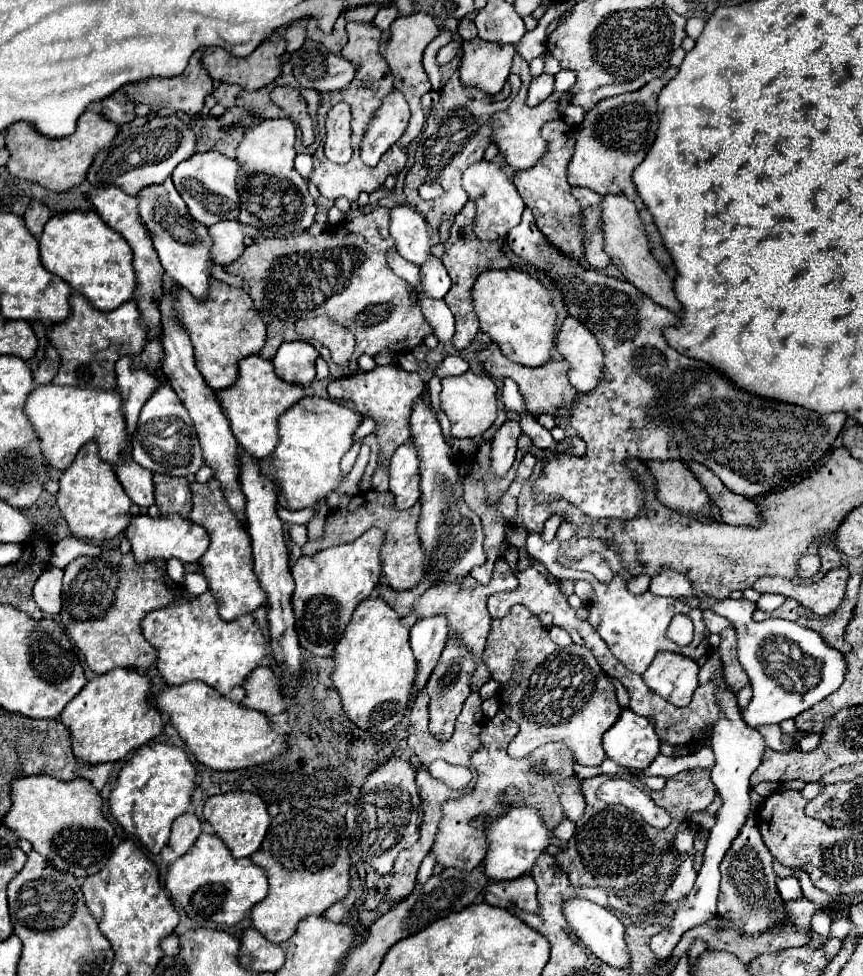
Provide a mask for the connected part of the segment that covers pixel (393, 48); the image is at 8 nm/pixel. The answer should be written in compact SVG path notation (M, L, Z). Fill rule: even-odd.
M413 13L409 17L399 17L393 21L391 29L389 29L389 39L385 45L381 45L381 55L383 59L389 63L391 67L391 73L395 77L395 87L405 95L409 107L411 107L411 121L409 121L409 127L405 129L403 137L397 141L397 145L401 147L409 147L409 143L421 133L423 129L423 121L425 121L425 113L423 109L419 107L419 101L421 101L421 95L425 95L427 91L431 91L431 83L425 75L425 69L423 69L423 51L425 47L439 35L439 25L433 17L429 17L427 13Z

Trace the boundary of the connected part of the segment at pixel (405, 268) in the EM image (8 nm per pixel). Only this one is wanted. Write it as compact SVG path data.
M391 249L391 251L387 253L387 265L389 265L389 269L391 269L397 277L409 281L415 289L419 289L419 267L417 267L417 265L413 265L411 261L405 261L395 249Z

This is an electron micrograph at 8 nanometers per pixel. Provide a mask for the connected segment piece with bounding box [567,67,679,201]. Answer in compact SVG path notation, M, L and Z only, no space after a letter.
M669 67L661 77L649 81L639 91L609 97L599 101L595 109L585 113L581 125L575 127L575 153L569 163L569 183L573 187L587 187L595 193L621 193L631 201L637 199L637 191L631 181L633 169L645 159L651 143L655 141L657 119L657 95L669 79L677 75L677 67Z

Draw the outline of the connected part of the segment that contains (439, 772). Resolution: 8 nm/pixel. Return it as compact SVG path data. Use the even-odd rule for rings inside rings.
M438 759L429 766L429 771L432 775L443 782L449 787L461 790L472 779L472 773L469 769L462 766L454 766L446 763L445 761Z

